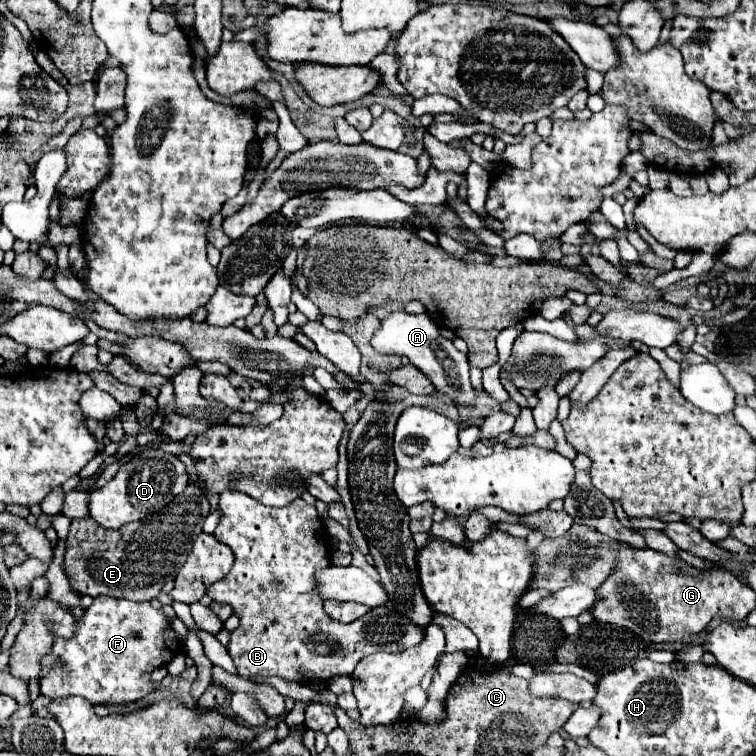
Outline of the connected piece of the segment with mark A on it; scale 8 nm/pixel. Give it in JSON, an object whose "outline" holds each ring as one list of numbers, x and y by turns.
{"outline":[[394,312,392,316,382,320,380,330,372,338,372,346,384,354,406,356,422,374,428,376,434,388,442,394,448,394,454,400,454,404,476,406,476,392,470,384,470,368,466,354,458,352,450,340,440,338,438,326,428,314,414,316,408,312]]}

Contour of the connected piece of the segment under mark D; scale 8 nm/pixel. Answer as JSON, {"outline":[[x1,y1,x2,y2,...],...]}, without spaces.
{"outline":[[164,452,158,458,148,458,146,454,134,454,120,466,114,480,110,480,100,490,90,492,90,516,102,526,118,530,128,522,142,520,144,516,160,512,186,486,188,486,188,474,184,464,176,456]]}

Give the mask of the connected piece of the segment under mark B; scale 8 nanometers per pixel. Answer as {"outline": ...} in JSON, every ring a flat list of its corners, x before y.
{"outline":[[222,492,220,494,220,524,214,530,216,540,230,546,234,552,232,570,208,588,212,602,222,602,232,606,234,614,240,618,240,626,230,634,228,654,232,656,238,674,244,678,270,678,280,676,284,680,302,682,326,682,332,676,350,676,356,664,374,652,400,652,422,642,424,632,414,626,408,618,388,610,388,606,378,606,376,616,366,616,366,620,354,620,342,624,336,620,326,620,320,596,314,584,314,572,330,566,328,536,324,524,318,518,314,506,308,506,302,498,284,508,270,508,242,492]]}

